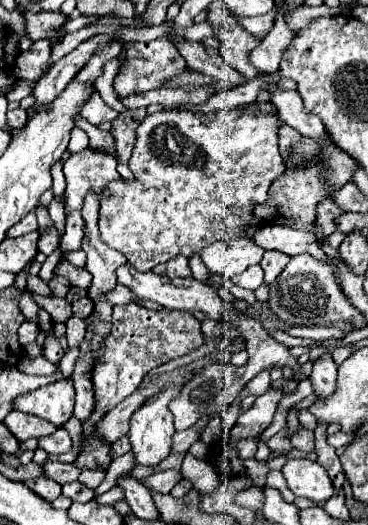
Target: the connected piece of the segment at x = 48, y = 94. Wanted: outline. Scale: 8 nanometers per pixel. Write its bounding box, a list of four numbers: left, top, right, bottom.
[29,36,113,118]

